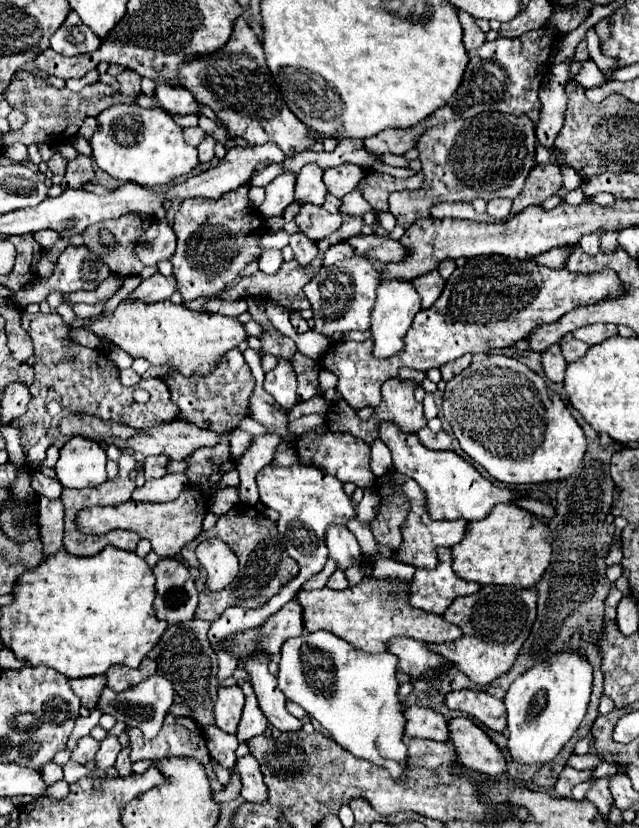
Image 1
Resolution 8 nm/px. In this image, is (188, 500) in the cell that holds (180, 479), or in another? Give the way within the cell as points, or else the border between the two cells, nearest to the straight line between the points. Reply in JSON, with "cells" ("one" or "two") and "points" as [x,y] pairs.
{"cells":"two","points":[[132,499],[136,502],[171,502],[176,500],[180,492],[188,486]]}

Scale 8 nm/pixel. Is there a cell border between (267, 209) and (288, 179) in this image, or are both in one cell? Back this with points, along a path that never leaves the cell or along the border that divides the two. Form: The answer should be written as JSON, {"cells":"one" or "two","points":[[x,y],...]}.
{"cells":"one","points":[[273,194]]}

